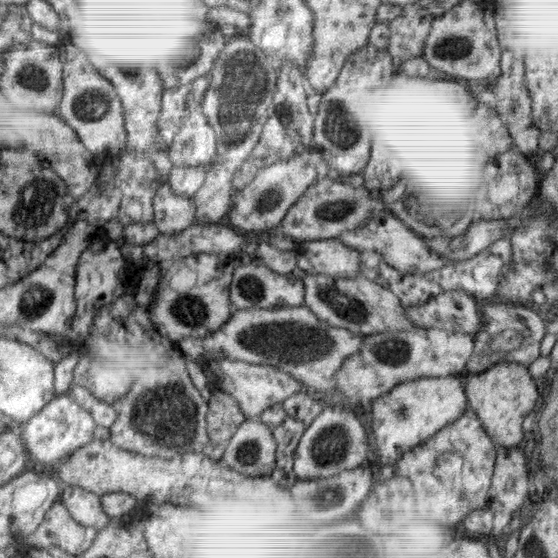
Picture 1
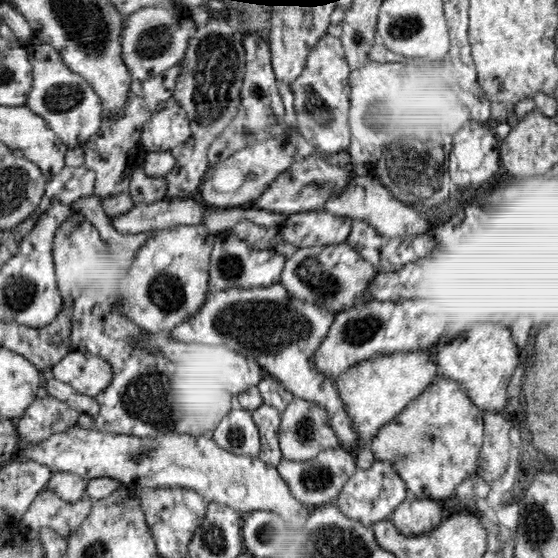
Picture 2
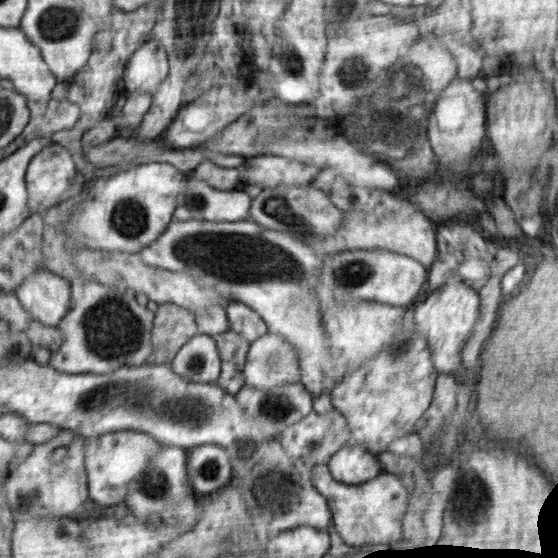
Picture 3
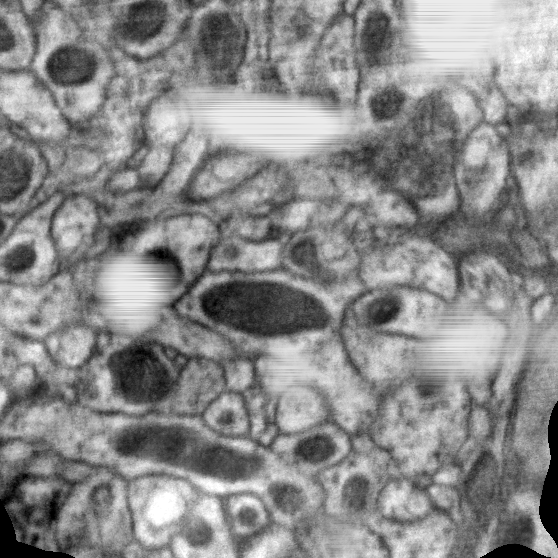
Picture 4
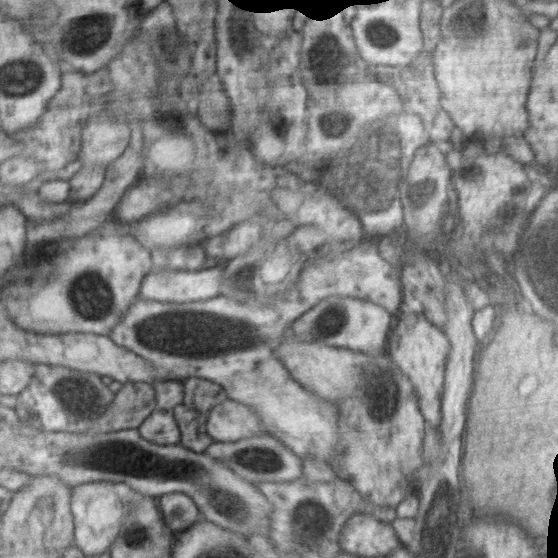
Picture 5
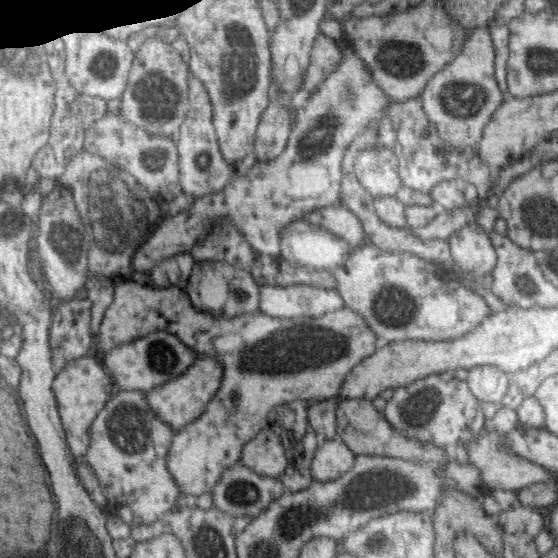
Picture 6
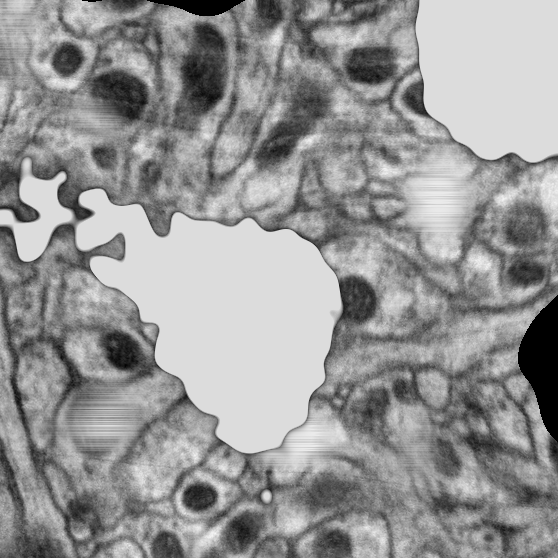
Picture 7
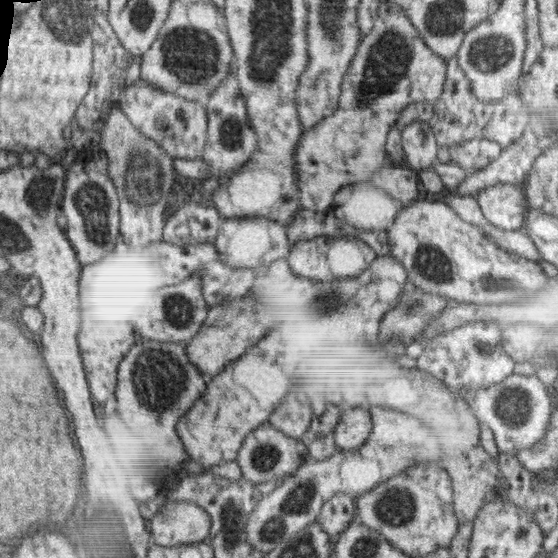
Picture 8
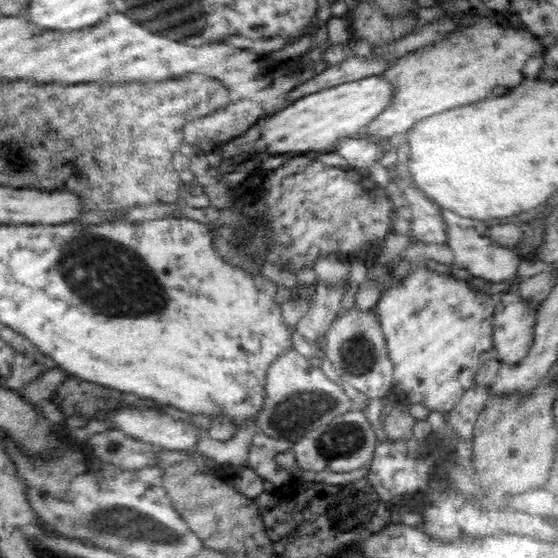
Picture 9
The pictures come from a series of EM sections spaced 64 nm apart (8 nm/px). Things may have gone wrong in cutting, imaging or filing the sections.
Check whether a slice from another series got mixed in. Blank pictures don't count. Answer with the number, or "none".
9

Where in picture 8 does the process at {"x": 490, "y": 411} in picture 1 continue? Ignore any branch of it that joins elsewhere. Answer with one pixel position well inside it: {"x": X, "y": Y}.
{"x": 104, "y": 334}

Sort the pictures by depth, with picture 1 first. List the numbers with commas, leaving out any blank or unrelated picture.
1, 2, 3, 4, 5, 6, 7, 8

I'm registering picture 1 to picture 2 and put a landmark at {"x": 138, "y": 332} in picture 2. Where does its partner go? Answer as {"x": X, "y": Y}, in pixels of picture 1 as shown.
{"x": 155, "y": 342}

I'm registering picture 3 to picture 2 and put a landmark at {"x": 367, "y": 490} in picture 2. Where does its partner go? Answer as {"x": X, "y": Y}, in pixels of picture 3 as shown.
{"x": 314, "y": 431}

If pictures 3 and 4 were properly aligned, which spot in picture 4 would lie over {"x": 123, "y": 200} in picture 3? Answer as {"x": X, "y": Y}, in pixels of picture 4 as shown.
{"x": 153, "y": 254}

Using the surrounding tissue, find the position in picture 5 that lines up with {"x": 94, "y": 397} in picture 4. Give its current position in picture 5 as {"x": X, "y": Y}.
{"x": 36, "y": 419}

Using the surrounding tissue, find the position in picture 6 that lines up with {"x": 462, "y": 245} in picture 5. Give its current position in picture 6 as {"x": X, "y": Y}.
{"x": 25, "y": 296}

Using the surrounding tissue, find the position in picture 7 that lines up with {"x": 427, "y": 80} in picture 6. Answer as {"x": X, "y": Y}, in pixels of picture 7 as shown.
{"x": 394, "y": 82}

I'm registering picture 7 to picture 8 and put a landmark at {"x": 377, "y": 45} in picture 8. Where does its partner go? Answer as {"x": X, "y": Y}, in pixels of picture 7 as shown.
{"x": 299, "y": 85}

